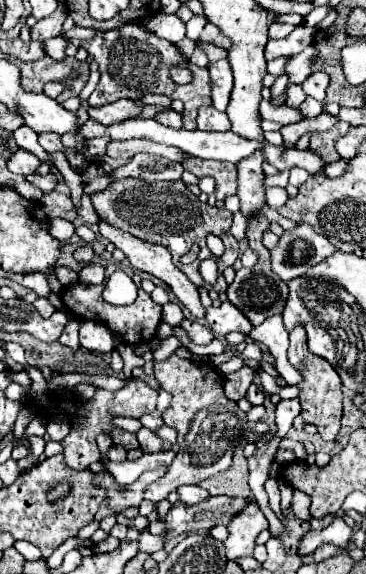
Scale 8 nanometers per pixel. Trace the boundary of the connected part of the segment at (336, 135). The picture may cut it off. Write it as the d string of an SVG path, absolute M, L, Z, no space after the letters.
M338 123L334 125L330 131L322 131L322 133L314 133L312 135L312 141L310 141L310 149L324 157L326 163L332 163L332 161L340 161L340 155L336 153L334 149L334 143L350 129L348 123Z

